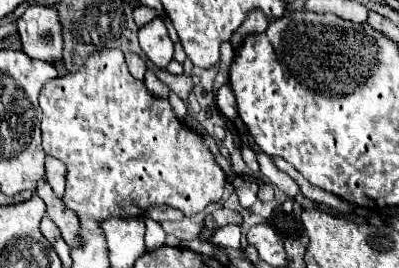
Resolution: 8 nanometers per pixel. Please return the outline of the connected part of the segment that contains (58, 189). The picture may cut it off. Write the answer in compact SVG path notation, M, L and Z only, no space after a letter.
M47 156L47 158L45 158L45 170L47 170L45 180L47 180L49 186L53 188L53 192L55 192L59 198L63 198L63 192L65 192L65 176L67 176L65 164L63 164L61 160L57 160L57 158Z

